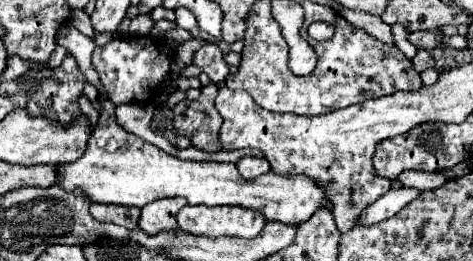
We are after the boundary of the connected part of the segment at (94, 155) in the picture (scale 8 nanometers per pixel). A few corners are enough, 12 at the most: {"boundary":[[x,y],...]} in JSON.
{"boundary":[[71,23],[57,43],[99,89],[87,149],[55,185],[91,203],[239,205],[299,225],[331,207],[315,181],[183,161],[127,133]]}

